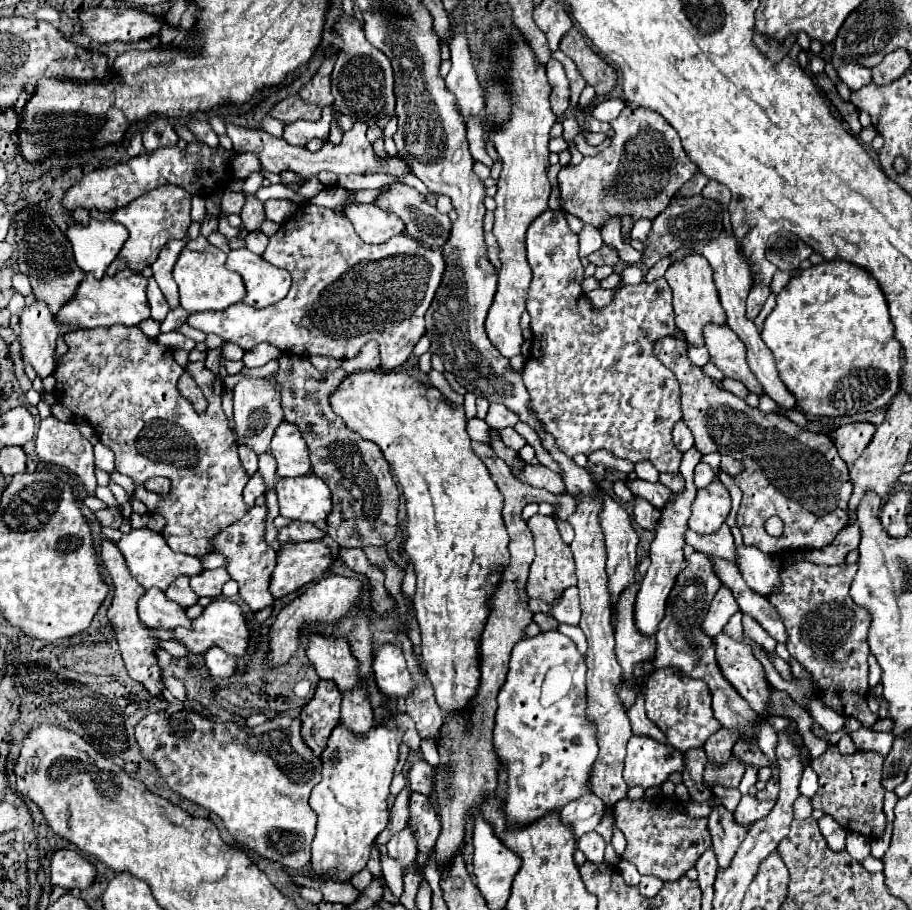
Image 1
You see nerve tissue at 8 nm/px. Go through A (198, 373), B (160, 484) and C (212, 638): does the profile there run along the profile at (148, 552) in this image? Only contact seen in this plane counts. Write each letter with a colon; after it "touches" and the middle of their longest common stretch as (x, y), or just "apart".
A: touches (176, 550)
B: apart
C: apart

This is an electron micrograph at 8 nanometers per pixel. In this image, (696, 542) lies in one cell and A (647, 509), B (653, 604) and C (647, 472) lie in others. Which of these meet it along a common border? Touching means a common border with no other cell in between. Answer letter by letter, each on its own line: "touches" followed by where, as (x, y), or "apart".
A: apart
B: touches (683, 536)
C: apart

